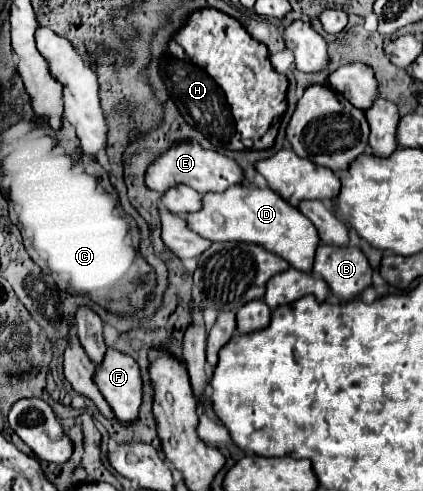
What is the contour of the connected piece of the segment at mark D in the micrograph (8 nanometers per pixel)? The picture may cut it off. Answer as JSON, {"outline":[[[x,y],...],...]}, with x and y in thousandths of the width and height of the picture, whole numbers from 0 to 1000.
{"outline":[[[574,375],[541,379],[532,391],[489,391],[475,407],[475,428],[437,440],[442,464],[470,473],[494,493],[598,493],[674,525],[693,546],[735,554],[740,517],[754,497],[745,460],[678,407],[641,383],[589,383]]]}

